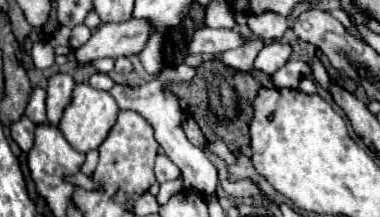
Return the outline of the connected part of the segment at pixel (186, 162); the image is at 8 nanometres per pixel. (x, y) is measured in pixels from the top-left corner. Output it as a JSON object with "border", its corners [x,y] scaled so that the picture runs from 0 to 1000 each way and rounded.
{"border":[[[468,300],[468,309],[437,309],[426,318],[421,355],[405,364],[405,373],[389,373],[379,392],[316,392],[305,382],[295,410],[289,410],[289,438],[305,456],[311,493],[316,502],[332,502],[332,512],[358,512],[368,521],[405,594],[405,631],[416,650],[416,668],[432,687],[432,705],[479,779],[479,806],[484,806],[484,862],[489,880],[516,880],[526,889],[532,908],[553,908],[563,899],[568,880],[568,853],[574,853],[574,788],[568,770],[558,760],[558,742],[537,714],[532,687],[511,677],[479,585],[474,585],[474,548],[479,548],[479,502],[468,484],[468,447],[458,429],[447,429],[437,401],[447,382],[474,382],[474,373],[500,373],[511,355],[516,318],[511,309],[495,309],[495,300]]]}

